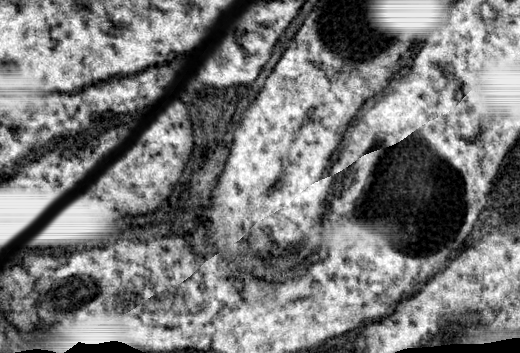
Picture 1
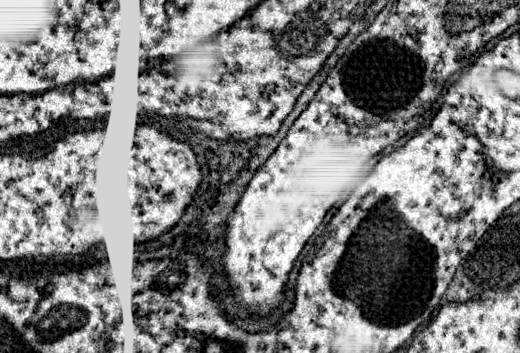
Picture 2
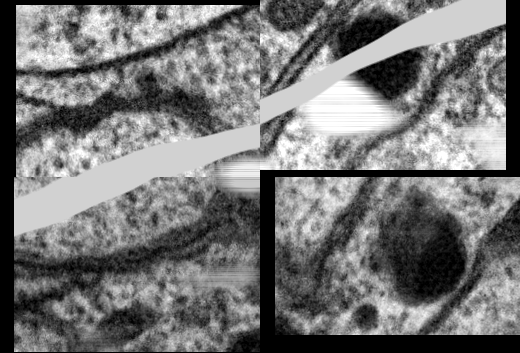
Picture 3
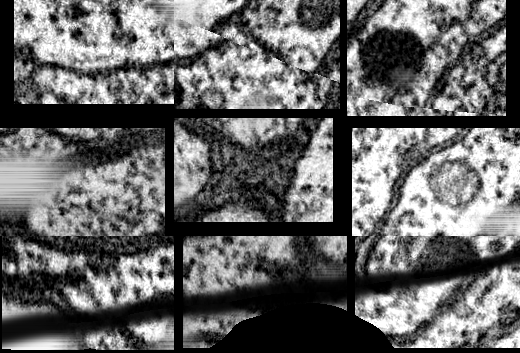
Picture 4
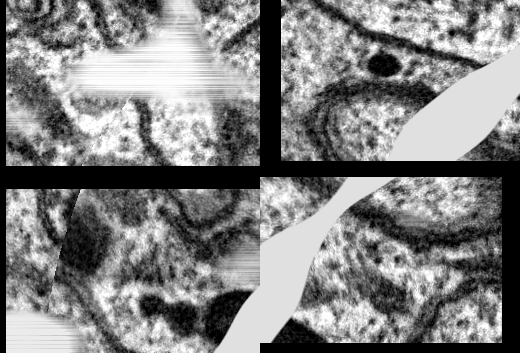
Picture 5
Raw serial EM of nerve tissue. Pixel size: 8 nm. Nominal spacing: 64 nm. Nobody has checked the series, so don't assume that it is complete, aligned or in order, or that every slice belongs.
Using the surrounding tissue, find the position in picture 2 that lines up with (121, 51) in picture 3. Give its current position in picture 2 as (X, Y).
(74, 74)

